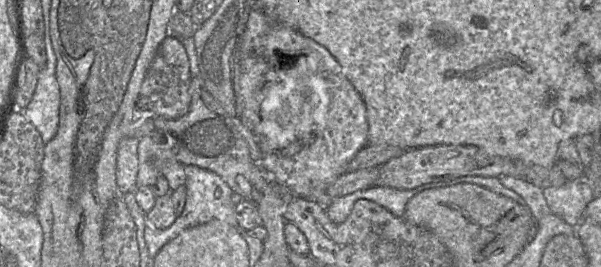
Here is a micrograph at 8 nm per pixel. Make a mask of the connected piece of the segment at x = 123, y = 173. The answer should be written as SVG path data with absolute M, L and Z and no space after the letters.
M124 138L120 141L116 159L116 185L120 195L136 190L138 171L137 138Z

